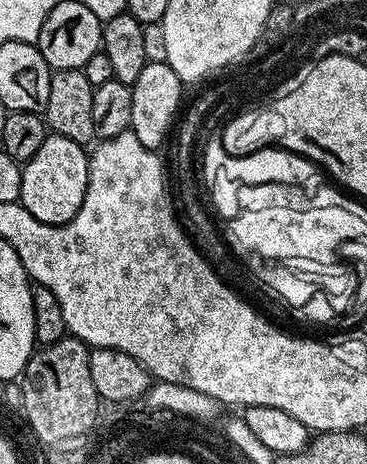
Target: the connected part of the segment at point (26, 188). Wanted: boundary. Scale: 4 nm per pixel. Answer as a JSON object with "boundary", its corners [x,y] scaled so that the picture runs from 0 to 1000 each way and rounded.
{"boundary":[[[131,289],[123,313],[101,321],[101,332],[76,351],[60,353],[52,435],[68,450],[79,450],[79,459],[90,459],[90,468],[101,468],[101,476],[185,481],[210,459],[210,450],[221,450],[221,433],[232,433],[243,381],[240,341],[229,310],[188,304],[188,295]]]}

